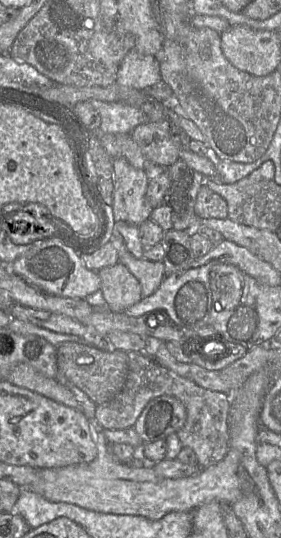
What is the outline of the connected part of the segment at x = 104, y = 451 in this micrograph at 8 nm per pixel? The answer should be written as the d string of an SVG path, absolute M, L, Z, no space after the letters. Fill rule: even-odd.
M96 418L89 419L89 426L98 449L96 459L88 464L42 468L29 486L33 492L52 502L75 504L100 513L138 515L150 520L159 520L170 512L194 511L211 501L232 506L241 498L239 452L232 447L229 447L226 456L215 465L190 476L170 479L157 475L151 464L120 462L113 455L104 429Z

